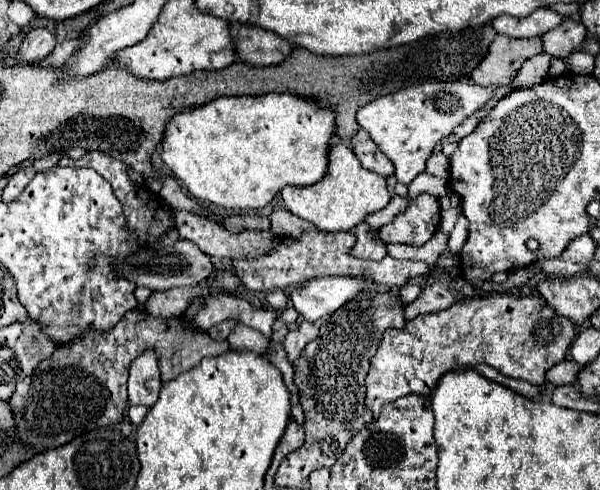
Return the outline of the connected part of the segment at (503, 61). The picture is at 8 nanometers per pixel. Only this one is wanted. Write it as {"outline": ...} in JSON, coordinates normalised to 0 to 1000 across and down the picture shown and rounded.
{"outline":[[[825,73],[812,118],[785,147],[785,159],[798,176],[818,176],[828,167],[848,171],[865,147],[868,131],[902,110],[902,78],[862,82],[848,73]]]}

